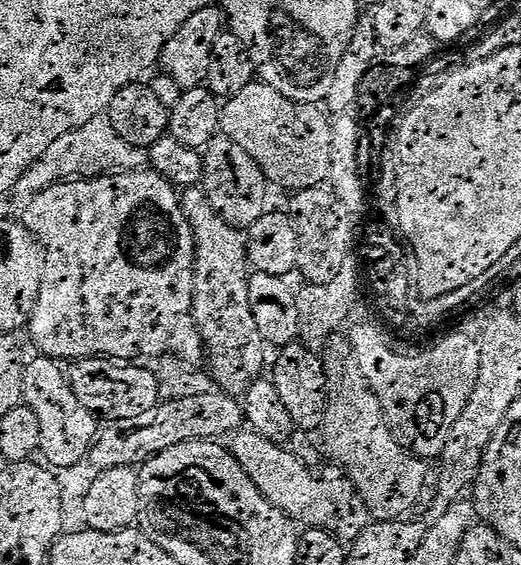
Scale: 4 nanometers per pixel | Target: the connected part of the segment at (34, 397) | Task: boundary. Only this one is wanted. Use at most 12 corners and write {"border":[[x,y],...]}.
{"border":[[41,354],[23,369],[22,403],[37,414],[39,452],[74,469],[97,417],[66,371]]}

